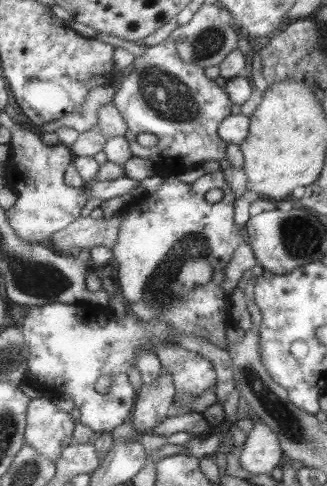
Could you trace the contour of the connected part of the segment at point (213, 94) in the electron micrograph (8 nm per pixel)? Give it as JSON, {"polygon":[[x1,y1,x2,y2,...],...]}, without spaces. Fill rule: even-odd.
{"polygon":[[172,37,166,39,166,41,160,43,160,45,149,46,142,56,137,57,134,67,129,71,129,75,126,76,124,82,122,82,122,86,118,90,117,96,113,102,120,108,120,110,122,110,126,121,128,121,130,125,130,130,128,130,127,136,135,155,138,157,152,159,154,163,157,165,163,165,164,167,171,167,172,165,186,165,187,167,193,167,201,166,206,161,220,161,226,156,226,146,228,146,228,143,219,136,219,129,220,124,223,123,224,119,227,119,227,117,231,115,230,109,234,102,231,100,230,94,226,89,216,85,215,80,208,79,208,77,204,75,204,69,202,69,202,66,185,61,180,51,178,51,178,43,176,43],[144,132,155,134,159,138,159,143,153,148,140,145,138,135]]}

